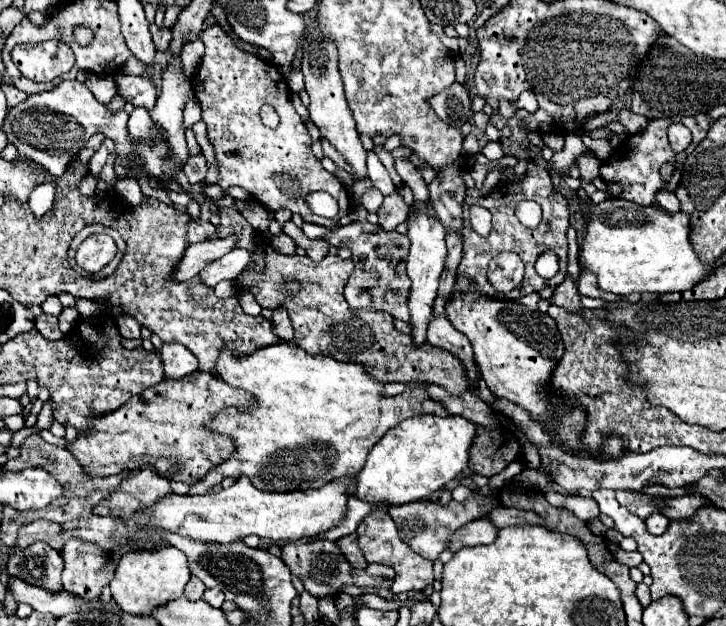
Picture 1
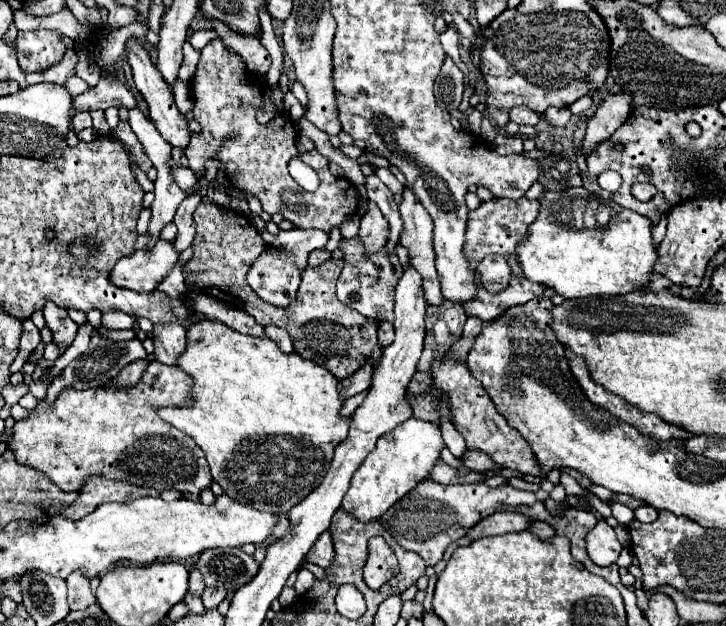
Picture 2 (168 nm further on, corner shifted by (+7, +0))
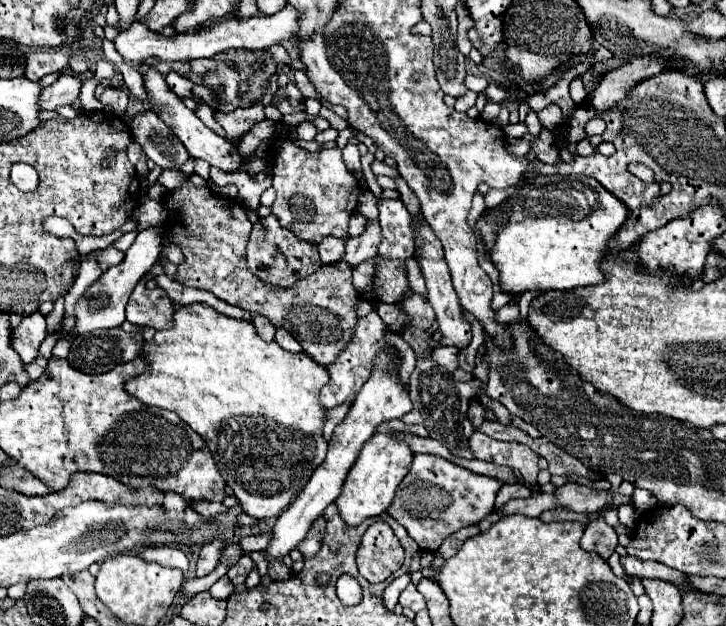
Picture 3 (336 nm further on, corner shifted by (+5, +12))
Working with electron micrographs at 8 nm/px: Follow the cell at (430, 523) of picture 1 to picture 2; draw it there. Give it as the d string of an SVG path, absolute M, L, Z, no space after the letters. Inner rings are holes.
M426 478L418 482L414 490L410 490L402 500L398 500L392 508L388 508L380 522L382 526L396 538L396 542L406 548L416 552L426 566L434 566L436 562L442 560L446 548L450 542L466 536L466 532L478 524L482 518L494 514L500 504L528 504L532 506L536 502L536 496L532 492L522 492L516 490L508 484L490 488L488 484L452 484L444 486L434 482L432 478Z

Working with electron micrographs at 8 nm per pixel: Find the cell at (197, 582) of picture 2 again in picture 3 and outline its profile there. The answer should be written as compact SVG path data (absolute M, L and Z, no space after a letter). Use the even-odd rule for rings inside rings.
M214 538L210 542L206 542L200 550L200 560L196 564L196 576L206 576L210 574L216 566L218 566L218 558L220 558L220 550L226 546L226 542Z

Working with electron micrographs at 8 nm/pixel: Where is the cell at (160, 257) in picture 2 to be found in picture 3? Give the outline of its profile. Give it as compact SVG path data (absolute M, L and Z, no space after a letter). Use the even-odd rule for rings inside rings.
M106 248L106 250L100 250L98 252L98 266L106 272L106 268L114 266L114 264L120 264L124 260L124 252L116 250L116 248Z

